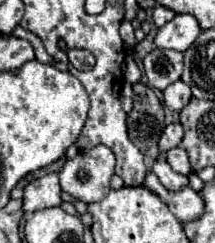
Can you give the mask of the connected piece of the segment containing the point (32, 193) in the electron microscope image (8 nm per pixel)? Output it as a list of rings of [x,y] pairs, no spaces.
[[[46,174],[38,180],[32,180],[24,188],[22,196],[22,210],[24,212],[36,212],[38,208],[50,208],[50,206],[60,206],[60,184],[58,184],[58,174]]]

